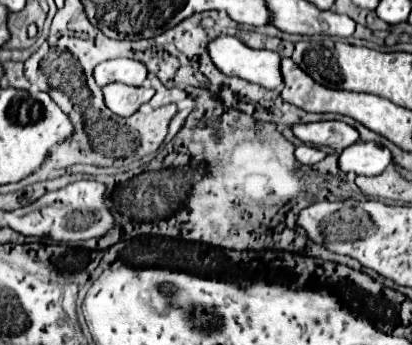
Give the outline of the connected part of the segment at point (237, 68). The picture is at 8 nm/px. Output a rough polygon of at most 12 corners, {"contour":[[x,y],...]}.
{"contour":[[229,35],[207,49],[215,67],[265,89],[283,75],[275,51],[251,49]]}

